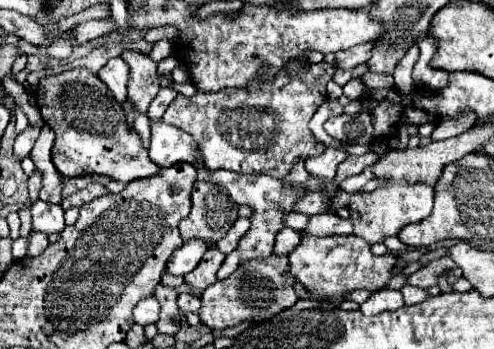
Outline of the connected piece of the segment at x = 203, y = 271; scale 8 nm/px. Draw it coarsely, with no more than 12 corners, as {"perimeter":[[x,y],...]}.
{"perimeter":[[210,247],[194,271],[184,275],[196,291],[216,281],[224,253]]}

